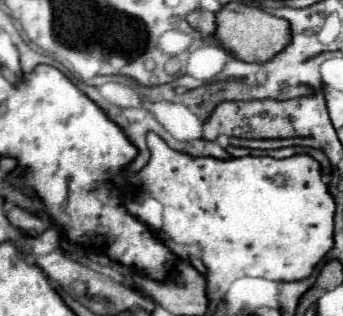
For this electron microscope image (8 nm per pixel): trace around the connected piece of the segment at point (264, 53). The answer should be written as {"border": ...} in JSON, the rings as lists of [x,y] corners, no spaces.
{"border":[[[240,1],[226,3],[218,13],[216,13],[216,31],[214,31],[216,41],[220,47],[224,47],[228,53],[232,53],[240,61],[254,61],[262,63],[280,53],[288,41],[290,41],[290,25],[288,21],[274,17],[258,7],[244,5]]]}

